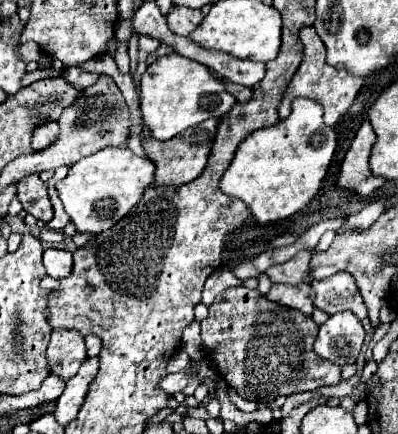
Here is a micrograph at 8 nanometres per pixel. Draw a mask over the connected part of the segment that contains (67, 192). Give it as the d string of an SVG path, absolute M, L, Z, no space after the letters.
M129 148L99 150L69 168L69 174L55 184L67 214L79 232L105 232L113 228L141 200L143 192L153 184L155 164L149 158L135 156Z

